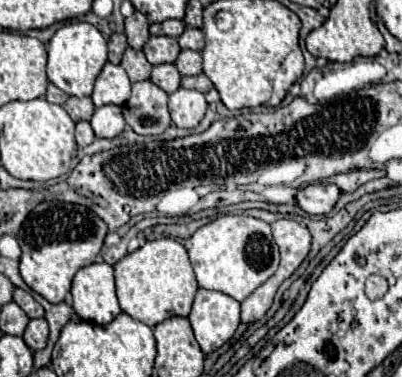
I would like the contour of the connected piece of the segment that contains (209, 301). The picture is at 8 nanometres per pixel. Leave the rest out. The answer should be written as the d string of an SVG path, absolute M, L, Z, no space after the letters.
M198 289L188 319L200 349L210 353L222 347L240 325L240 303L220 291Z

